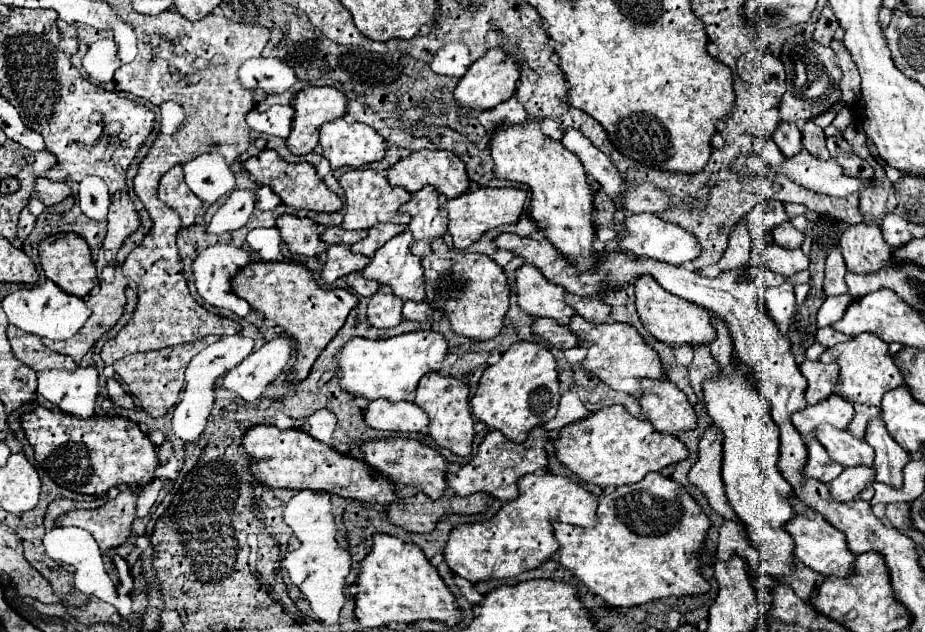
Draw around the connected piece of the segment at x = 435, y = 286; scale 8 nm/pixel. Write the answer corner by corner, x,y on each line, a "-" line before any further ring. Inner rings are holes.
441,238
435,240
435,248
437,252
423,258
427,302
435,304
435,308
443,308
445,316
451,320
453,330
459,334
465,334
475,340
487,340
497,336
503,328
503,318
509,310
511,296
505,272
485,254
451,252
-
435,256
445,260
433,262

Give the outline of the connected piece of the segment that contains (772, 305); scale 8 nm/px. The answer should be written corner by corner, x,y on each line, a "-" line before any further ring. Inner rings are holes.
785,280
777,288
765,288
763,298
767,300
771,318
777,322
779,330
787,336
787,328
793,322
793,314
795,314
795,292
793,292
793,284
789,280

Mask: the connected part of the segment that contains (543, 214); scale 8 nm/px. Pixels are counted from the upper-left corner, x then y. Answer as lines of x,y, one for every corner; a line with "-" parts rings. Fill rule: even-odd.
525,120
523,124
515,124
515,126
501,126
495,128
491,132
491,142
489,142
491,154
493,154
493,170
495,176
501,180
517,180
525,186
529,186
531,190
531,218
537,222
537,226
545,232
547,240
559,250
563,252
563,256
567,256
579,270
581,268
589,268
591,264
595,264
595,252
593,252
593,236
595,236
595,224
591,218
593,212
593,190
587,184
587,176
583,170
583,164
579,164
579,158
575,154
571,154
561,142
551,140
549,136
545,136
541,132
539,122
535,120

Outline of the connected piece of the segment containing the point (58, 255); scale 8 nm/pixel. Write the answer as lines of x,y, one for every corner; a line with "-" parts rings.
55,234
45,238
43,242
39,242
39,258
45,276
73,296
83,298
93,290
93,286
99,284
89,244
77,234

